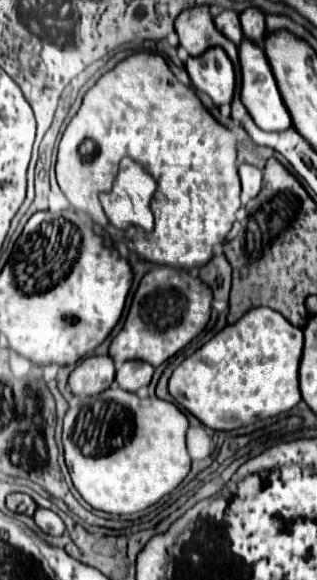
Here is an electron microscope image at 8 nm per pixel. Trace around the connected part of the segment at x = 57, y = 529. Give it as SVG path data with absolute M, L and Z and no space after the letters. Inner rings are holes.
M38 507L36 513L34 513L34 523L44 531L44 533L50 533L50 535L58 535L58 533L64 533L64 525L62 525L62 519L54 513L54 511L48 511L48 509L42 509Z

